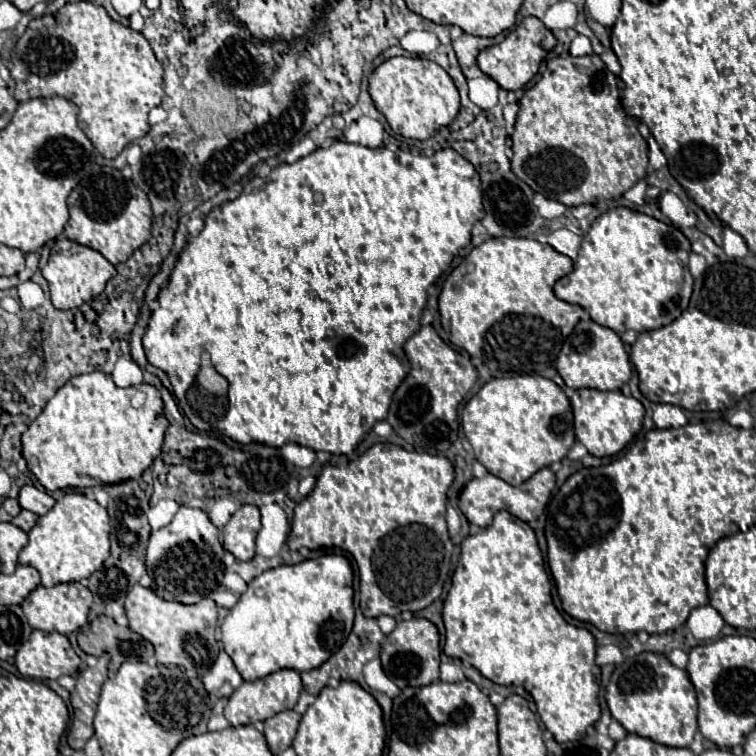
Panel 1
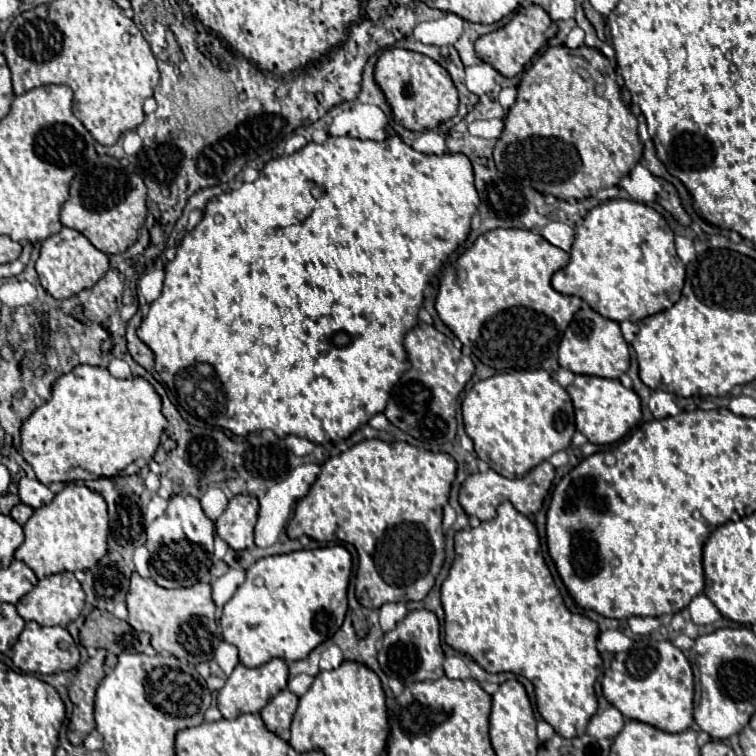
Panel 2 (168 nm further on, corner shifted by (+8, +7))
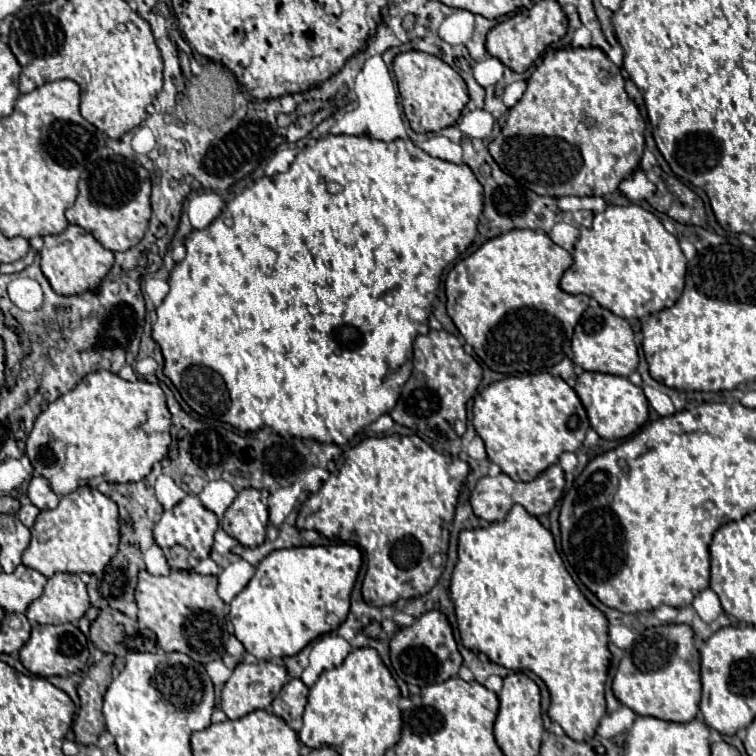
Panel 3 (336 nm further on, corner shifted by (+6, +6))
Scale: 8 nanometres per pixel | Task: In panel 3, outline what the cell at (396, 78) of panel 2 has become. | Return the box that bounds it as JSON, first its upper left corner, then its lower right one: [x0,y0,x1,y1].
[394,52,468,132]

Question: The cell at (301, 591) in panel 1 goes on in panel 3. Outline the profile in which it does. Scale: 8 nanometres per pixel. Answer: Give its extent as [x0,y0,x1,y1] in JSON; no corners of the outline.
[230,544,362,660]

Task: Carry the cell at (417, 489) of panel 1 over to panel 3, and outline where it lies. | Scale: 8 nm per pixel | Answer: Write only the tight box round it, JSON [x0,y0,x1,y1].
[296,434,468,606]

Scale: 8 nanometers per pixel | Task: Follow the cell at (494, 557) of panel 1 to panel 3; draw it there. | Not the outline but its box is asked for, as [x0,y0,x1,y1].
[450,506,611,742]

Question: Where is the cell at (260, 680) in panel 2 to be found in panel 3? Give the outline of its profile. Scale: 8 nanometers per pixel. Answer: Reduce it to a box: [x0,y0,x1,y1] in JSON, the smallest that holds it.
[220,660,288,720]

